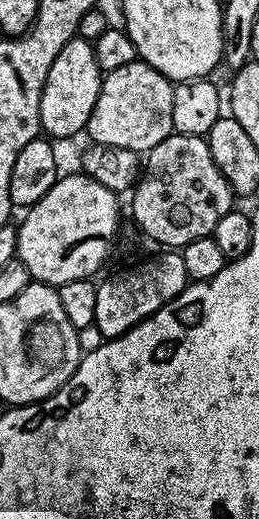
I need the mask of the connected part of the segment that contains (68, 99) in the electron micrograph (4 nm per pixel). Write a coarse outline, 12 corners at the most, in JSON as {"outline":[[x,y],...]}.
{"outline":[[74,38],[48,69],[41,130],[85,132],[103,72],[91,40]]}

